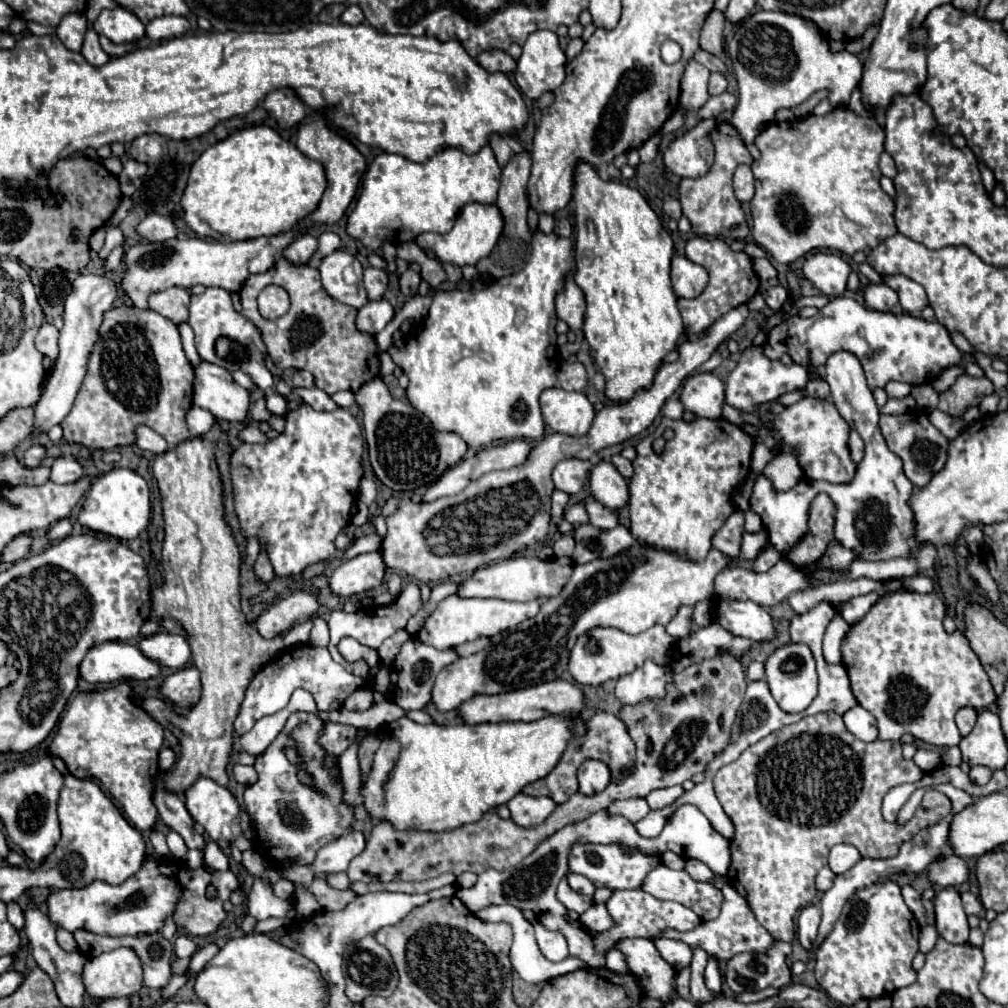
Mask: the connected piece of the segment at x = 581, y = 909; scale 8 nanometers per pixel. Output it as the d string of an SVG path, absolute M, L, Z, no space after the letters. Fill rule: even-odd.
M563 879L557 887L557 899L571 911L577 911L579 915L583 915L591 905L593 905L593 899L587 897L587 895L579 895L575 891L571 891L571 887L567 885L567 879Z

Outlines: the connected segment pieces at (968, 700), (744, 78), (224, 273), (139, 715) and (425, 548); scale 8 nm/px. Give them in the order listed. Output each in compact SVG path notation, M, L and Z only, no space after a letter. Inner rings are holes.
M893 591L879 597L871 611L849 627L841 643L843 667L849 673L851 689L857 703L867 709L877 719L879 737L899 741L903 735L913 735L935 747L953 747L959 743L961 735L955 725L955 711L959 707L981 707L985 709L997 697L983 671L977 655L969 647L969 639L963 631L955 629L947 633L943 627L945 601L941 593L915 593L915 591Z
M781 11L753 13L739 25L731 43L727 45L727 51L733 61L733 71L739 85L739 101L733 111L731 125L739 131L745 145L751 145L755 137L769 123L775 121L777 109L793 109L817 91L829 91L827 99L831 101L831 105L845 107L851 91L859 85L863 77L863 65L859 63L857 55L845 49L831 51L829 41L821 37L815 23L799 15L789 15Z
M267 237L247 241L203 241L203 239L169 239L163 243L139 243L125 255L125 277L121 281L123 291L131 297L135 307L147 309L149 293L163 291L173 285L183 285L183 277L201 277L205 287L223 287L227 291L239 291L241 285L253 273L269 271L277 261L277 251Z
M121 681L109 689L77 693L49 749L65 761L71 775L99 781L123 805L123 813L139 831L153 831L159 821L153 793L161 773L157 755L163 745L163 727L131 699L131 691L131 681Z
M739 305L735 309L731 309L727 315L719 317L709 329L707 335L697 339L697 341L685 341L677 351L679 351L679 359L675 363L663 363L655 375L653 387L649 391L637 391L637 395L623 405L609 405L603 407L597 415L595 421L589 429L589 433L585 437L571 437L571 435L561 435L561 433L553 433L549 437L545 437L543 441L539 441L527 461L523 465L511 467L511 469L503 469L503 471L491 471L483 477L479 477L477 481L469 483L461 493L451 495L451 497L443 497L431 503L411 503L409 499L403 499L397 513L393 513L391 517L387 517L387 535L383 539L383 561L389 569L399 569L403 573L407 573L409 577L415 577L419 581L439 581L439 579L447 579L451 575L473 575L473 571L487 567L499 559L509 559L515 551L531 547L535 543L543 543L547 533L549 533L549 519L551 519L551 495L547 495L543 481L551 481L551 471L555 467L555 463L559 463L559 459L569 459L569 457L577 457L577 459L591 459L593 453L597 453L603 447L609 445L617 445L623 443L635 435L639 435L641 431L645 431L655 417L659 415L661 407L665 405L665 401L677 391L677 387L681 385L681 381L691 375L699 365L703 365L717 349L719 343L723 343L725 339L729 339L729 335L733 335L747 319L749 309L747 305Z

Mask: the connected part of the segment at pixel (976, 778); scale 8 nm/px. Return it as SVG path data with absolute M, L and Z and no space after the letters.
M975 765L975 767L971 767L971 771L969 771L969 777L973 779L975 785L985 785L985 783L991 779L991 775L993 775L993 771L987 769L987 767L983 767L983 765Z

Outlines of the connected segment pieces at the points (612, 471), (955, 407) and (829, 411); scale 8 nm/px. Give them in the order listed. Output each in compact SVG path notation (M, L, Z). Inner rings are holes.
M599 461L589 477L591 495L609 511L619 511L629 503L627 481L609 461Z
M959 375L957 381L943 393L939 393L939 409L949 415L963 415L971 405L979 405L985 395L993 393L993 383L987 377Z
M805 397L801 399L799 403L791 405L791 407L785 407L779 415L773 415L771 411L759 415L763 425L771 419L777 427L777 441L779 441L779 449L775 451L793 451L797 449L799 453L799 463L805 471L807 477L811 479L825 479L829 483L851 483L853 477L855 477L855 471L857 471L857 465L855 461L851 461L851 455L849 455L849 447L847 447L847 439L849 439L849 425L843 421L843 417L837 413L835 405L831 401L825 401L825 399L811 399L811 397Z

